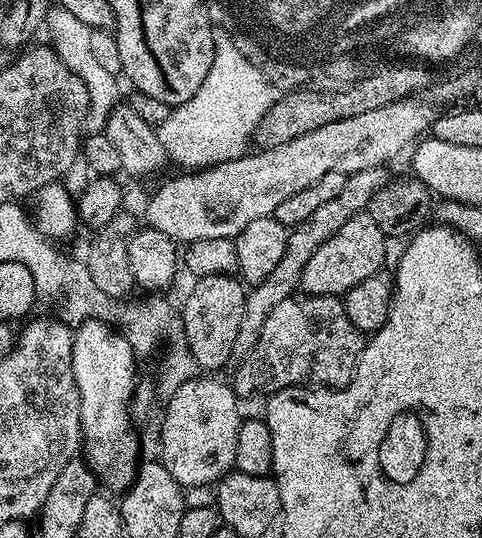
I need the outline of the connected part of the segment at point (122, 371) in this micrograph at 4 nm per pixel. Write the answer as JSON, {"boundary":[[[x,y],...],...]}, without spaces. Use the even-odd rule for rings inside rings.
{"boundary":[[[87,319],[73,332],[71,369],[79,389],[79,417],[83,440],[83,459],[97,476],[100,486],[124,493],[137,478],[137,435],[133,432],[132,408],[137,384],[137,362],[133,346],[116,326],[104,319]]]}

